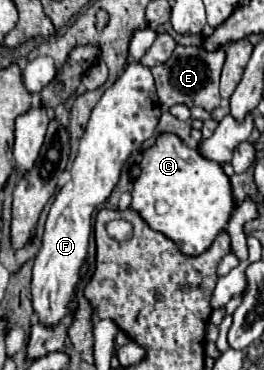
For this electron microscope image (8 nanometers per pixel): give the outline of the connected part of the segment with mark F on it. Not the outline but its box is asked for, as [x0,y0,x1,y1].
[32,63,162,325]

